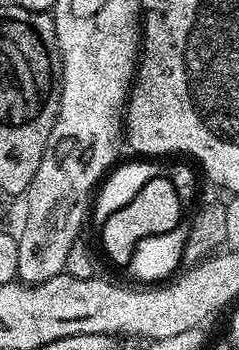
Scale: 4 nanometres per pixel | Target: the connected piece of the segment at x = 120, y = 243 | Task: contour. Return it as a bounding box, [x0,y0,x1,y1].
[100,174,184,266]

